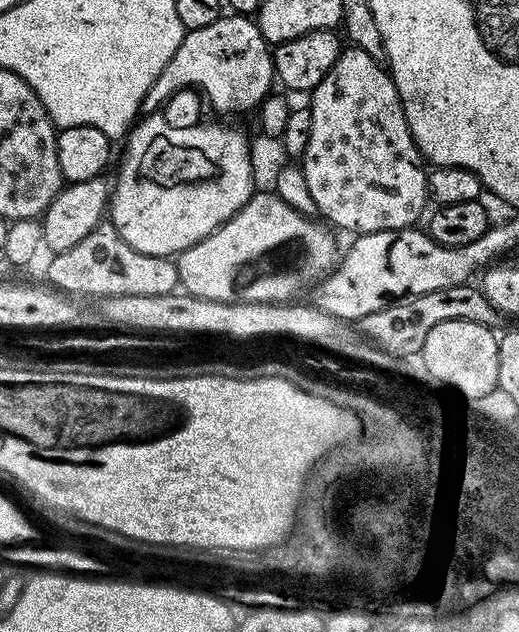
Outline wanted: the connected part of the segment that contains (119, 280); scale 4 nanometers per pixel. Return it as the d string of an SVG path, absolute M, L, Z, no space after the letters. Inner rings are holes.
M101 222L93 232L86 234L86 238L82 238L82 242L70 246L70 250L55 253L51 259L47 283L73 298L170 295L181 287L175 259L134 250L134 246L123 240L110 222Z

